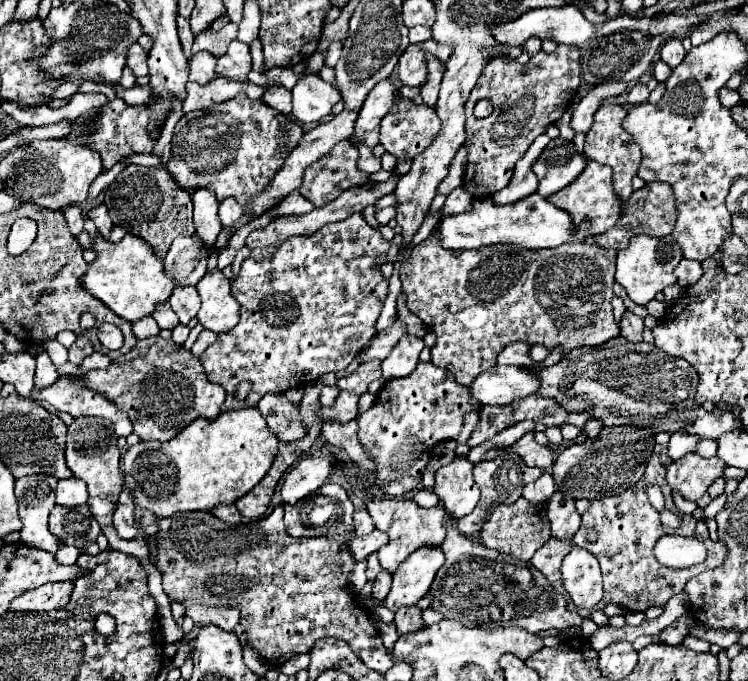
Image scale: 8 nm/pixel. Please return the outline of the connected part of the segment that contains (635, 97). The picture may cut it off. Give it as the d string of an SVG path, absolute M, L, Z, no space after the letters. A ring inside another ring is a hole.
M634 82L634 84L630 86L630 92L628 92L626 96L628 96L630 104L644 104L644 102L648 100L648 94L650 94L650 90L646 88L646 84Z

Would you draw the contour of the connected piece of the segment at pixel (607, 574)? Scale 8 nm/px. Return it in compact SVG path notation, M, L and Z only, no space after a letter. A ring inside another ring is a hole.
M656 444L654 450L652 450L652 458L646 466L646 472L642 476L642 480L638 480L638 484L634 484L634 488L628 488L622 496L610 496L610 498L602 498L602 500L592 500L590 502L590 508L586 514L582 514L582 526L580 530L574 534L572 540L566 540L566 542L560 542L556 538L550 538L540 550L536 550L536 554L532 556L530 564L534 568L538 568L548 580L550 584L556 588L556 592L562 592L566 596L566 602L568 602L568 609L578 612L580 616L588 618L590 616L590 610L584 610L584 608L578 608L566 594L564 586L562 586L562 576L560 576L560 566L562 566L562 560L564 556L574 548L584 548L588 550L590 554L596 556L596 560L600 562L600 568L602 568L603 589L604 595L602 600L596 604L594 610L602 610L608 602L614 602L614 604L620 604L624 610L636 610L636 612L644 612L648 610L650 606L664 606L672 596L680 594L686 586L686 582L694 576L698 576L700 572L704 570L710 570L710 568L716 568L718 564L722 564L722 556L726 556L726 544L724 542L712 542L710 538L702 538L704 546L708 548L708 556L702 564L696 564L692 568L684 568L684 570L672 570L672 568L666 568L662 566L656 556L654 556L654 544L658 542L658 538L662 538L664 534L680 534L680 536L696 536L694 528L694 518L692 514L682 514L674 502L672 502L672 494L670 494L670 486L666 484L666 468L670 466L670 456L666 452L666 446L662 444ZM650 484L658 484L662 486L664 490L664 498L666 498L666 504L664 508L674 512L676 516L682 518L682 528L678 530L670 530L670 528L664 528L662 522L660 522L660 512L652 508L652 504L648 502L648 496L646 496L646 486ZM594 528L598 532L598 542L590 544L586 542L586 530Z

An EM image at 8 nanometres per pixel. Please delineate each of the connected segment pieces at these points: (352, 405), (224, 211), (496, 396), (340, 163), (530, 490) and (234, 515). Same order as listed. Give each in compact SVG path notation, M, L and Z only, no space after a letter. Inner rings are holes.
M340 392L336 398L336 404L332 408L320 408L320 416L338 420L340 424L346 424L358 416L358 396L354 392Z
M226 198L222 204L220 204L220 222L224 228L230 228L230 224L236 224L238 218L242 216L242 206L232 200L232 198Z
M494 366L476 376L470 384L470 394L480 404L506 406L518 398L526 398L538 392L538 376L526 368Z
M348 140L336 144L330 156L324 156L322 160L318 160L318 164L306 168L300 194L314 206L322 206L338 198L346 188L370 182L366 172L358 172L356 158L358 152L350 148Z
M544 472L538 480L534 480L534 482L530 482L530 484L524 486L522 498L526 498L532 504L540 504L540 502L546 502L554 490L556 488L554 488L552 476L548 472Z
M220 504L218 508L212 510L212 514L214 514L216 518L220 518L222 522L228 522L228 524L238 524L238 522L240 522L240 512L238 512L238 508L236 508L234 504L232 504L232 506Z

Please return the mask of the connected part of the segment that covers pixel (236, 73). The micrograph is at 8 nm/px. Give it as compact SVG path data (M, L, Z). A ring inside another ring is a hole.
M234 40L228 46L228 52L218 58L216 64L216 76L222 78L232 78L238 82L244 82L248 72L252 70L252 56L250 56L250 46Z

